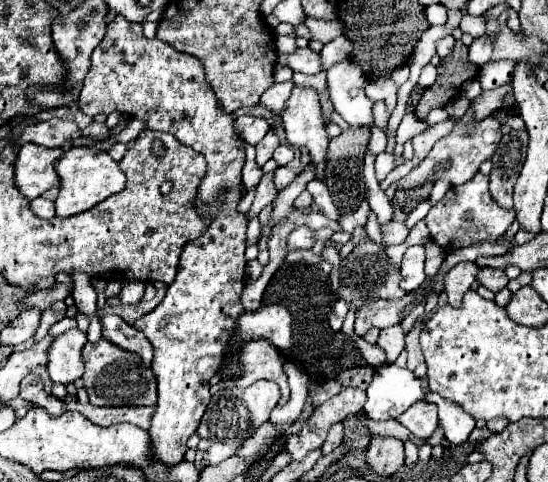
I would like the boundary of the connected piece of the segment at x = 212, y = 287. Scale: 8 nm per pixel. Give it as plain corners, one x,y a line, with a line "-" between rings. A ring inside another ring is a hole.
117,16
109,26
105,38
99,42
91,56
91,68
87,72
81,96
79,96
79,108
87,116
95,114
109,114
109,112
121,112
131,118
139,118
145,122
145,130
161,130
173,134
181,144
191,146
193,150
201,152
207,160
207,174
203,182
199,184
199,194
195,208
199,216
207,218
209,224
205,232
189,240
183,248
181,262
175,274
173,284
167,288
165,298
161,304
151,310
149,314
141,316
135,326
149,338
153,346
153,372
157,376
159,384
159,402
157,412
153,416
149,434
151,444
155,452
155,460
163,462
165,466
175,466
183,460
187,450
187,440
191,434
195,434
201,416
211,400
209,394
209,380
219,372
223,364
223,354
233,338
233,328
237,318
243,312
243,306
239,302
239,296
245,288
243,284
243,272
245,272
245,248
247,248
247,216
237,210
237,204
241,200
241,170
245,162
243,152
243,138
235,128
235,116
227,114
217,100
213,88
205,80
205,68
199,64
197,58
191,54
177,52
175,48
167,46
167,42
161,42
159,38
147,40
143,36
143,24
127,22
123,16

